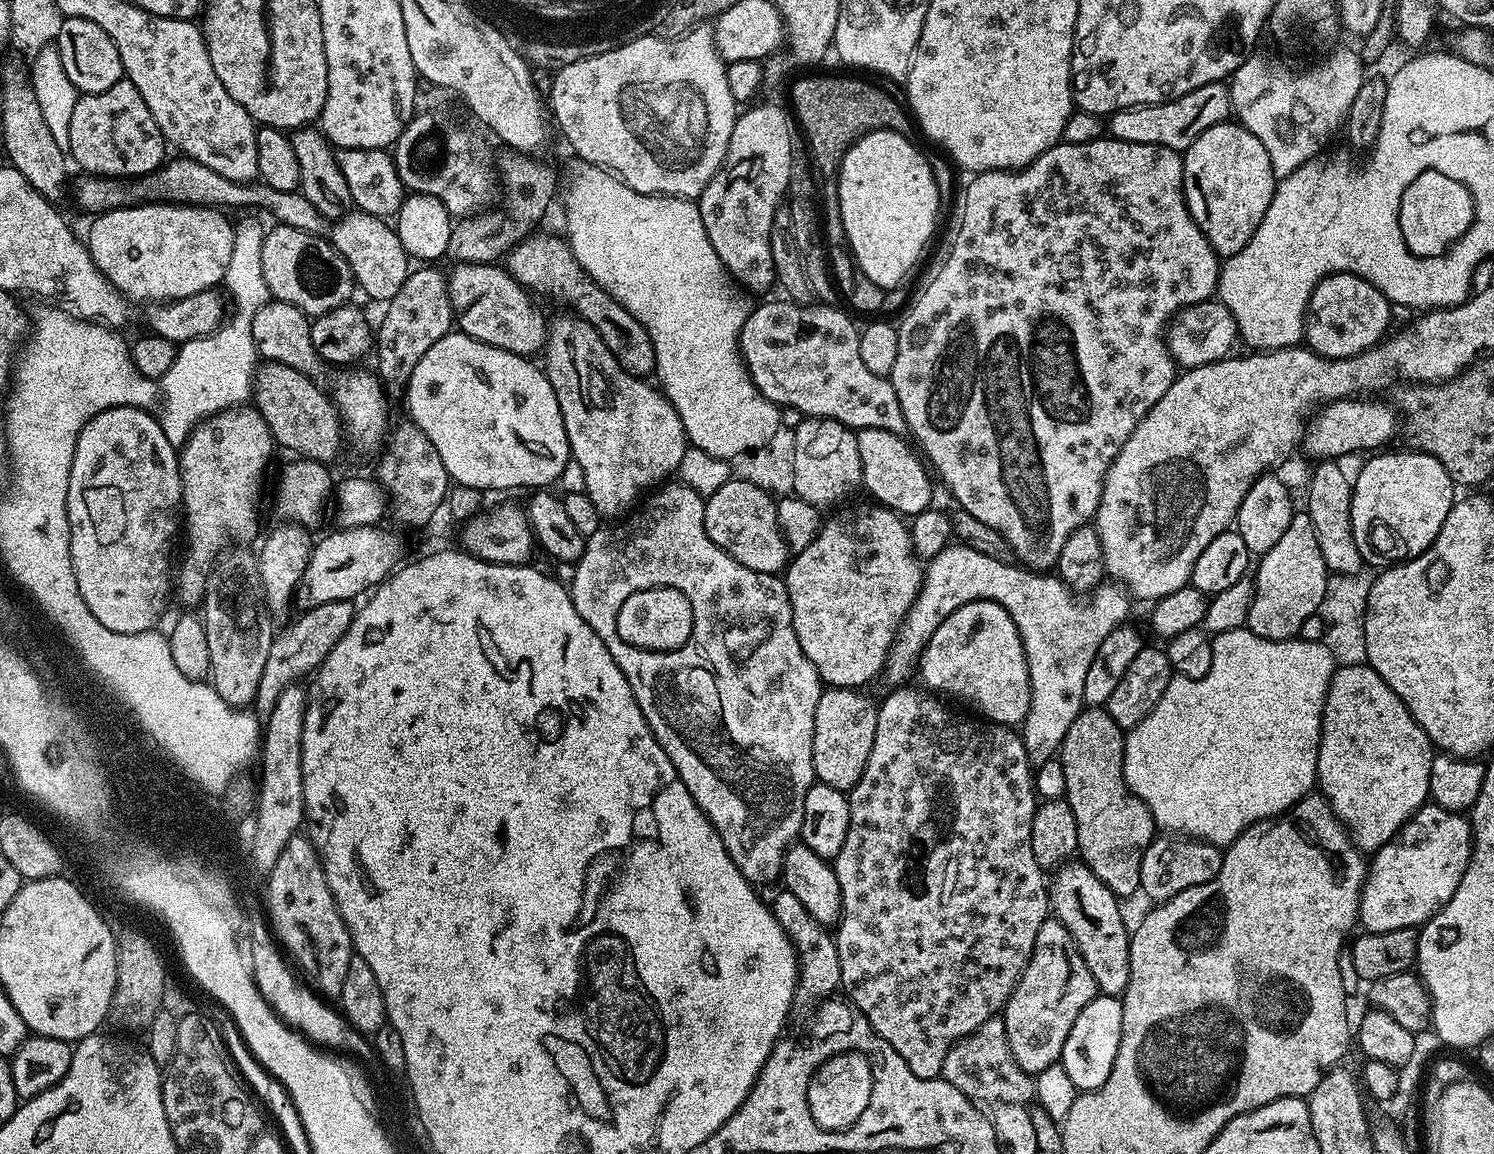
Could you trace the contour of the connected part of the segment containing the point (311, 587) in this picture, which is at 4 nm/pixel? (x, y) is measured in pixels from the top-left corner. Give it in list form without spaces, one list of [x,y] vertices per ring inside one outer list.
[[[337,527],[336,532],[329,536],[324,536],[321,540],[319,537],[312,545],[308,566],[300,579],[299,607],[311,608],[314,604],[329,604],[335,600],[355,601],[356,596],[363,597],[369,590],[388,579],[401,563],[400,555],[404,552],[404,544],[398,533],[384,527]]]

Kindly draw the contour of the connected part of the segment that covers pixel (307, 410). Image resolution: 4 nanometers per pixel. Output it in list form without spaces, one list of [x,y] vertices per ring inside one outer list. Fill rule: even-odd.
[[[264,362],[257,367],[251,395],[256,396],[254,407],[272,431],[281,449],[289,448],[297,457],[306,460],[332,462],[340,452],[342,421],[331,395],[319,388],[313,377],[302,374],[285,364]]]

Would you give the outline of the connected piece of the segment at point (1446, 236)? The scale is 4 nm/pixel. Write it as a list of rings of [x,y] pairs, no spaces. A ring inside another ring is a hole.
[[[1424,168],[1418,182],[1414,182],[1402,204],[1402,226],[1410,246],[1416,252],[1424,254],[1424,260],[1434,266],[1434,262],[1444,260],[1450,254],[1450,246],[1454,242],[1462,242],[1468,234],[1468,218],[1476,212],[1476,202],[1472,196],[1472,188],[1456,180],[1444,172],[1434,172],[1432,168]]]

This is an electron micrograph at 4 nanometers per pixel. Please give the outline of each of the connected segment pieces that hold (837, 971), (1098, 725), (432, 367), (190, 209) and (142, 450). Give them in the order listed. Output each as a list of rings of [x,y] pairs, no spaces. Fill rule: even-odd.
[[[780,890],[770,907],[778,926],[782,926],[784,935],[792,943],[796,951],[796,985],[792,994],[792,1011],[790,1013],[793,1021],[807,1025],[815,1017],[820,1003],[833,995],[832,991],[840,988],[842,978],[842,966],[838,966],[838,946],[835,935],[825,925],[810,918],[810,910],[794,898],[787,890]]]
[[[1085,706],[1080,709],[1078,718],[1070,722],[1066,738],[1060,743],[1058,759],[1066,774],[1067,799],[1070,810],[1074,810],[1074,822],[1078,826],[1078,856],[1088,869],[1103,882],[1117,898],[1137,895],[1140,892],[1140,863],[1144,849],[1152,843],[1158,829],[1150,810],[1132,794],[1124,781],[1124,737],[1125,729],[1110,718],[1107,707]]]
[[[453,330],[442,338],[438,338],[438,342],[434,342],[434,346],[430,346],[430,350],[426,350],[426,354],[422,354],[422,362],[418,362],[418,366],[414,366],[414,374],[410,374],[406,385],[408,412],[412,415],[409,416],[411,423],[418,425],[422,434],[426,434],[426,438],[430,438],[430,442],[434,442],[434,450],[438,450],[438,455],[442,457],[442,466],[446,466],[449,477],[455,483],[481,490],[489,490],[488,488],[544,490],[559,481],[562,470],[568,465],[570,459],[566,426],[562,422],[562,410],[558,406],[554,386],[550,386],[548,381],[548,373],[539,363],[532,363],[536,362],[533,362],[529,357],[507,352],[498,346],[490,346],[486,342],[478,342],[478,338],[470,338],[464,332]]]
[[[142,204],[135,208],[119,208],[113,212],[101,212],[95,217],[96,220],[88,228],[88,236],[86,235],[86,243],[88,252],[94,258],[94,262],[98,266],[98,270],[104,275],[115,288],[118,289],[120,295],[132,300],[156,300],[152,302],[171,302],[173,300],[181,300],[190,294],[198,294],[215,289],[217,285],[223,281],[226,270],[230,266],[230,254],[234,250],[234,224],[230,219],[227,220],[223,211],[215,208],[197,208],[195,206],[177,206],[175,204]]]
[[[111,408],[98,414],[78,434],[78,442],[74,446],[74,462],[70,466],[68,525],[70,526],[70,554],[74,566],[74,578],[78,582],[82,602],[90,606],[90,614],[94,614],[94,618],[98,618],[98,622],[102,622],[106,630],[114,630],[118,634],[151,632],[157,627],[156,619],[163,614],[164,603],[168,600],[168,555],[172,552],[172,539],[176,536],[176,528],[178,532],[182,524],[178,449],[168,441],[159,419],[155,415],[151,416],[152,414],[151,411],[143,408]]]

